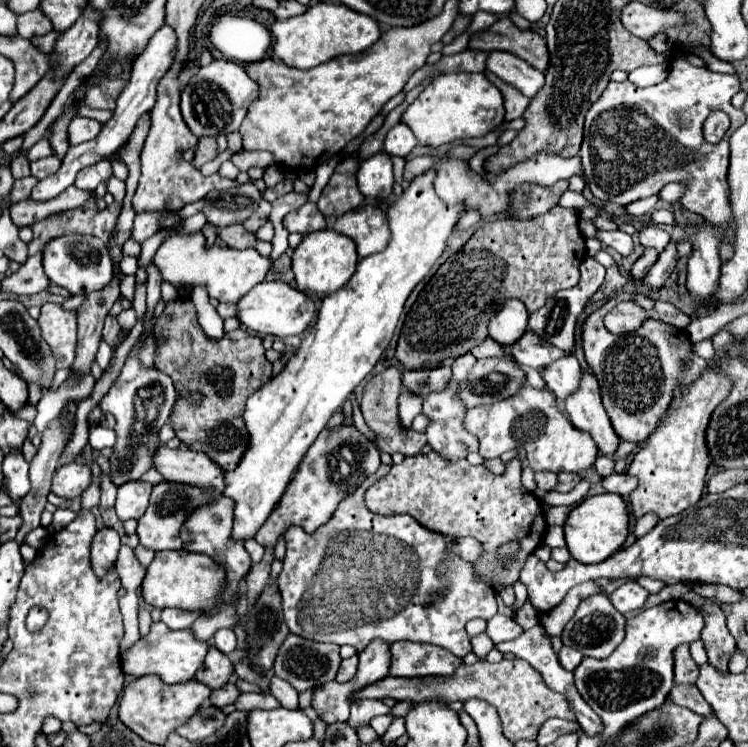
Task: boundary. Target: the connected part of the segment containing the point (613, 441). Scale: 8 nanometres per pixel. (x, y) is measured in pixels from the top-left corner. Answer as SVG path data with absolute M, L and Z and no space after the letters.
M591 369L583 371L579 389L565 399L565 413L575 427L587 431L593 437L603 455L615 453L619 447L619 437L609 423L605 407L601 405L599 385Z

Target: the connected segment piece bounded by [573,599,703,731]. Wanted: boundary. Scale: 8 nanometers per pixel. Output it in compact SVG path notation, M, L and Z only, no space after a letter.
M683 599L667 601L627 619L627 633L607 659L585 657L575 673L575 687L591 709L615 731L625 721L659 709L673 687L673 649L679 643L693 643L703 629L703 615Z

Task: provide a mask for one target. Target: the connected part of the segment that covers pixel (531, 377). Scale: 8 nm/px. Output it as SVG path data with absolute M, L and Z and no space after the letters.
M521 365L521 369L523 369L523 373L525 373L525 377L527 377L527 383L529 383L531 387L537 387L537 389L543 389L543 387L545 387L545 381L541 379L539 371L529 369L529 367L523 367L523 365Z

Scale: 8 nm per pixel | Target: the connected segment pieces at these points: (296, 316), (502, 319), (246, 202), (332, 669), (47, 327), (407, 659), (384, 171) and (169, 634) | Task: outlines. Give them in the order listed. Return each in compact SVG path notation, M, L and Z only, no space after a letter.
M259 283L251 295L245 295L239 303L239 321L261 333L261 335L275 335L275 337L291 337L291 335L301 335L315 319L315 303L311 301L309 295L289 287L287 283Z
M507 299L489 321L489 337L501 343L503 347L511 347L513 339L519 339L527 329L529 313L519 299Z
M245 183L225 191L209 191L203 197L203 213L213 225L243 223L259 205L261 191L253 183Z
M289 633L285 643L279 649L279 655L275 659L273 669L275 669L277 677L289 681L301 693L301 691L313 689L317 683L333 681L337 671L339 671L339 663L341 663L339 645L335 645L335 643L317 643L317 641L309 641L309 639L303 639L299 635Z
M45 303L37 323L41 327L41 337L53 351L55 369L69 369L73 365L77 347L75 313L63 311L59 303Z
M399 641L391 645L393 663L391 675L395 677L435 677L453 675L463 663L451 651L431 643Z
M379 151L365 159L357 171L357 183L365 197L385 199L393 191L393 163L391 155Z
M153 621L151 631L121 655L121 671L133 677L159 675L161 681L165 683L183 683L193 679L197 669L203 667L205 653L207 653L207 643L199 643L189 629L173 631L165 623Z

